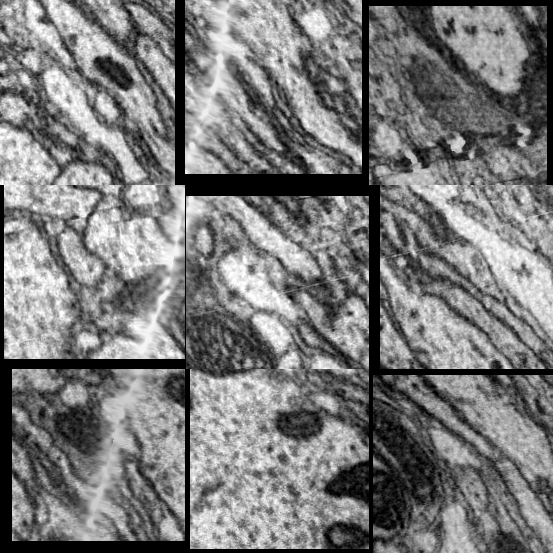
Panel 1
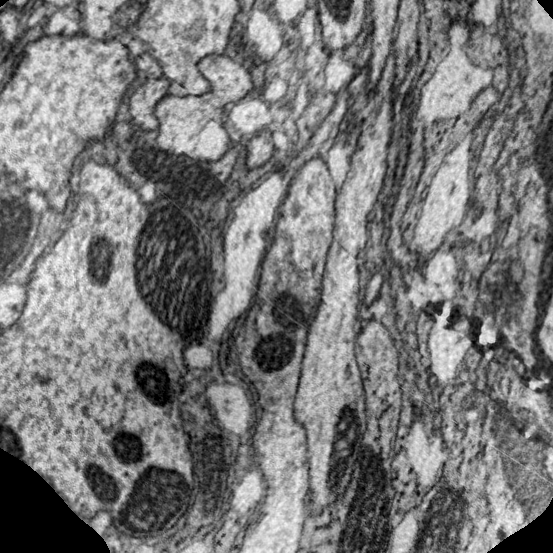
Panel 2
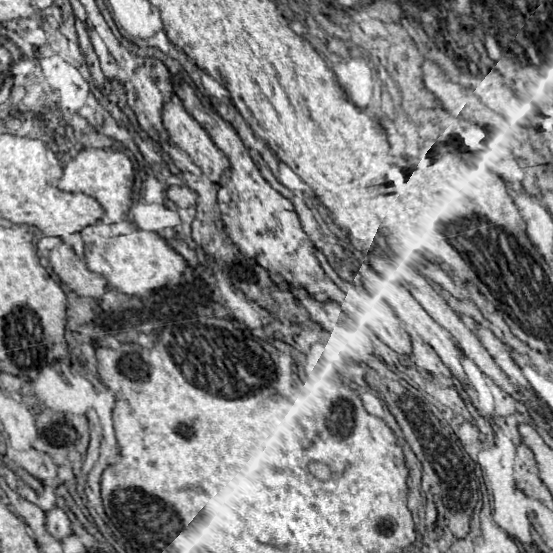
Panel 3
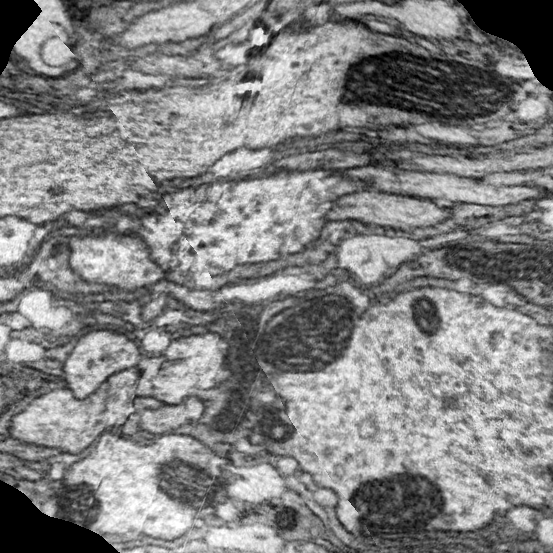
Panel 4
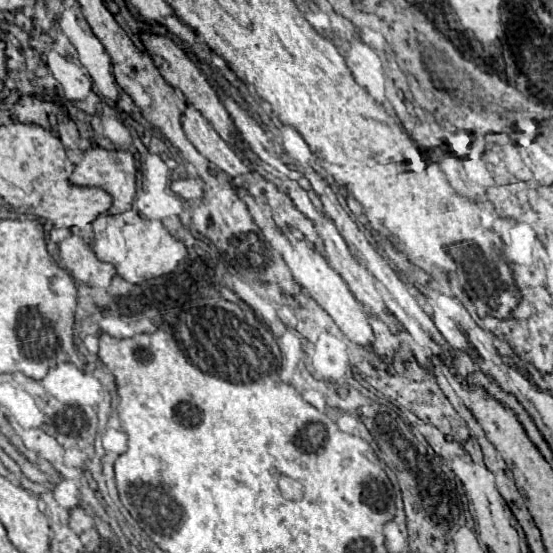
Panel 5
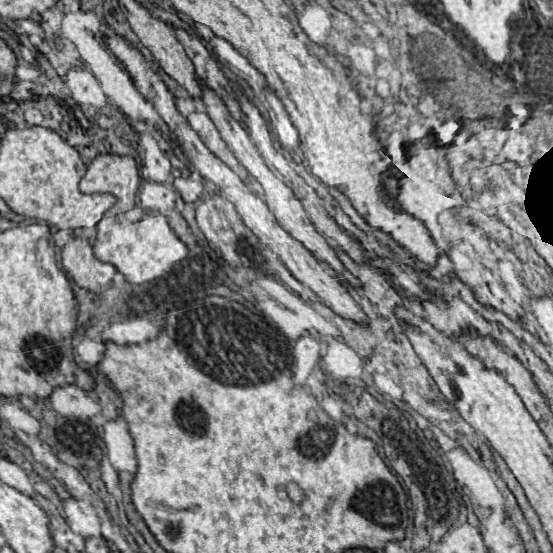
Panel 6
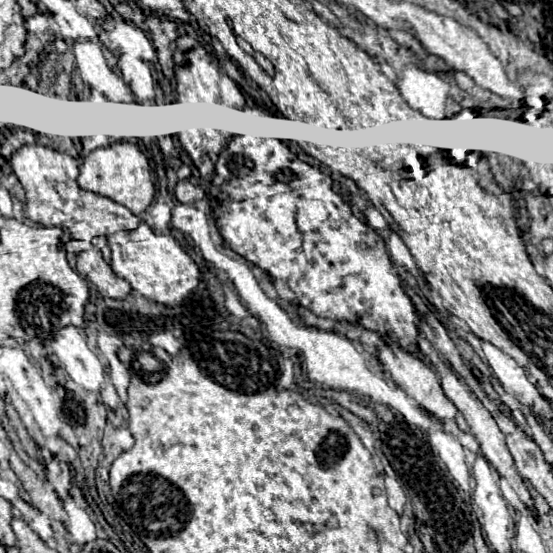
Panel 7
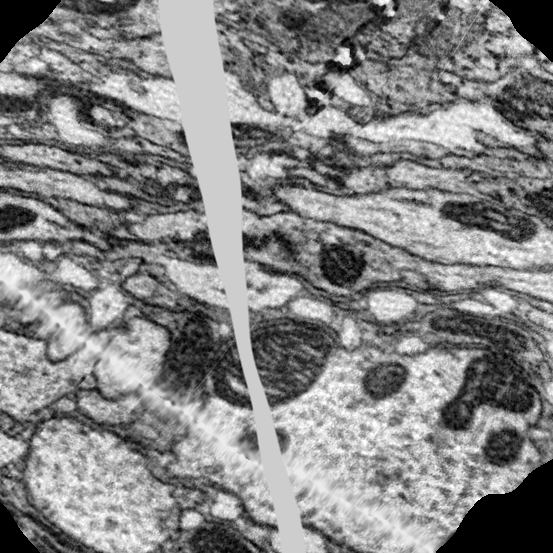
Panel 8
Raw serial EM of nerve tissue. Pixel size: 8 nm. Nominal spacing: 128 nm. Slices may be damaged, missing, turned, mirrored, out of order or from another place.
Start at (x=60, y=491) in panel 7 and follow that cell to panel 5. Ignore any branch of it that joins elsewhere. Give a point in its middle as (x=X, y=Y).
(x=80, y=522)

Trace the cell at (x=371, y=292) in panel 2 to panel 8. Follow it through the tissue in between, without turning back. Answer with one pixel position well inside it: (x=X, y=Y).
(x=308, y=173)

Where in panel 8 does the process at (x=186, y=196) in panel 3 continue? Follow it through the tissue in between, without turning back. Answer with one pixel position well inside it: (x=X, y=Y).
(x=141, y=285)

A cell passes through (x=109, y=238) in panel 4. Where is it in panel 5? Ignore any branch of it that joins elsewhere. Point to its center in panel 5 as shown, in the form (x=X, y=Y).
(x=199, y=130)

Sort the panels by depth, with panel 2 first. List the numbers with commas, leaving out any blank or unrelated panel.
2, 8, 1, 6, 5, 3, 4, 7

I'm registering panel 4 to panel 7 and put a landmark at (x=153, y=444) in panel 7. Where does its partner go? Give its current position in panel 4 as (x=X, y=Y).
(x=340, y=458)

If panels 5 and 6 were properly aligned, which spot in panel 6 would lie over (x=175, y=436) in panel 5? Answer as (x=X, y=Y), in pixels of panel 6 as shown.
(x=187, y=446)

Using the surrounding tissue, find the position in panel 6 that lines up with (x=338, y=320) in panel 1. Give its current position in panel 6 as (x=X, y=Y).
(x=347, y=315)

